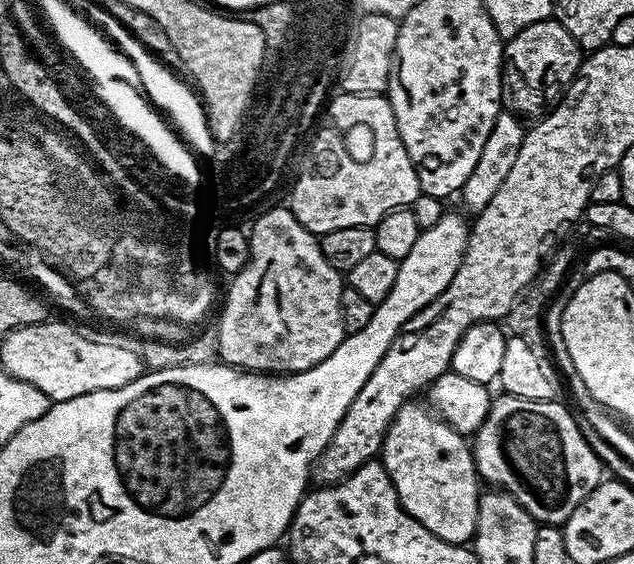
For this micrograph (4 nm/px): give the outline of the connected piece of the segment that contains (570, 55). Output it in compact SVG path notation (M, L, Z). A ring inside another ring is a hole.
M554 17L529 24L529 28L521 28L517 36L506 39L503 48L502 109L531 124L541 121L551 113L564 90L571 85L584 57L577 40L573 40L573 36L569 36Z

